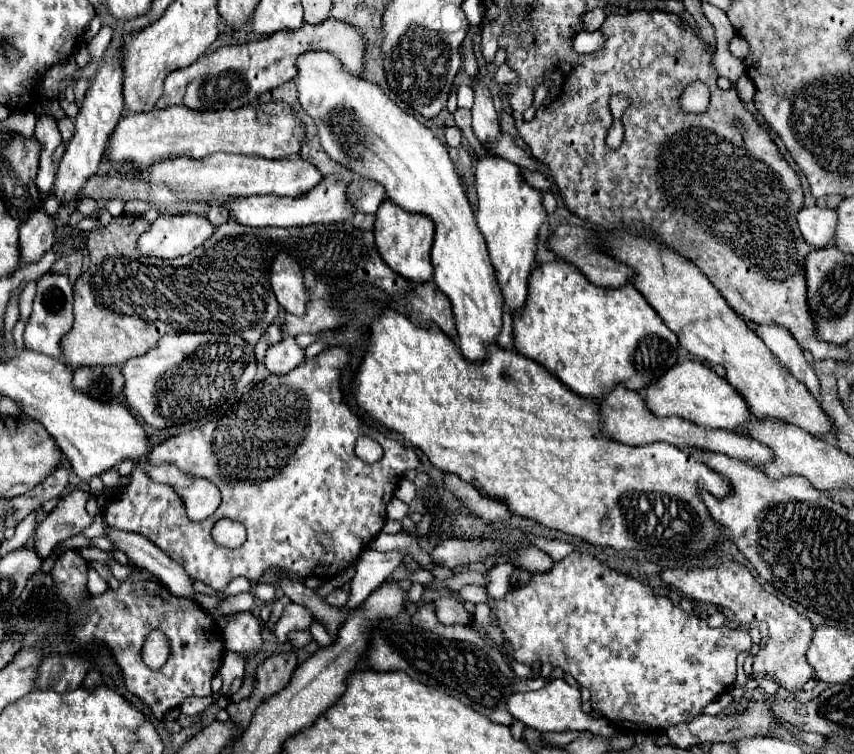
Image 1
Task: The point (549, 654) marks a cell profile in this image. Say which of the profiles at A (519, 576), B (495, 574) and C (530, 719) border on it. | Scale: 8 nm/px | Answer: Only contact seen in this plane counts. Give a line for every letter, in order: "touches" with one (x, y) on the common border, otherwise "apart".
A: touches (522, 585)
B: touches (503, 596)
C: touches (610, 722)

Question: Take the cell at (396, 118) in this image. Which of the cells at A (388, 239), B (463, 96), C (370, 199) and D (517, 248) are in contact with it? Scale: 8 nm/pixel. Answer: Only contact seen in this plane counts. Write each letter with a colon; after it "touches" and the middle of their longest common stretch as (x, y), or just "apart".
A: touches (432, 224)
B: apart
C: touches (373, 181)
D: touches (488, 256)

